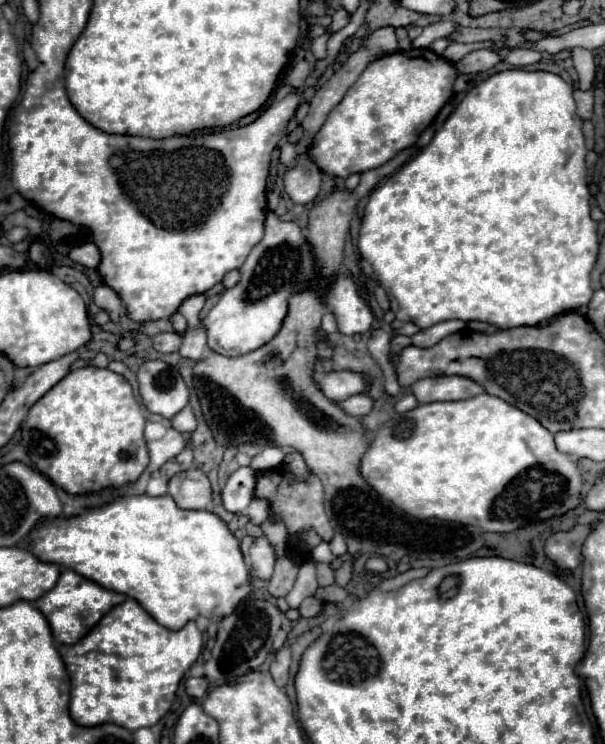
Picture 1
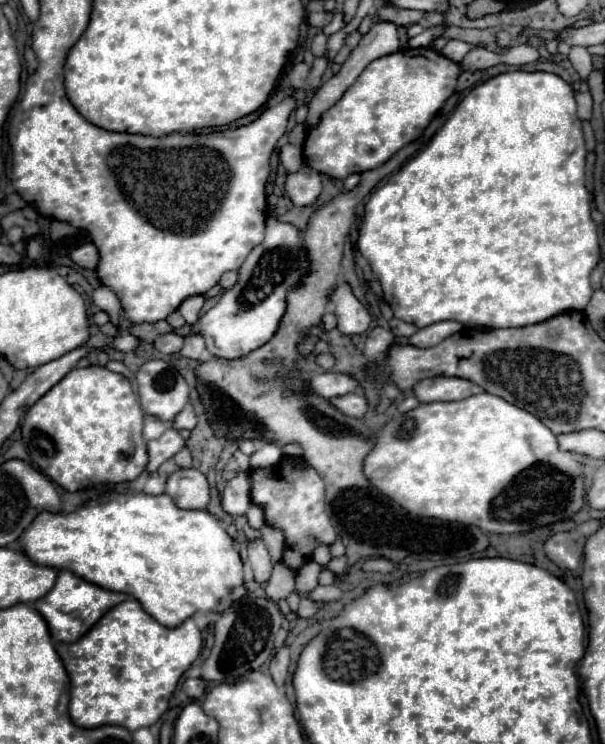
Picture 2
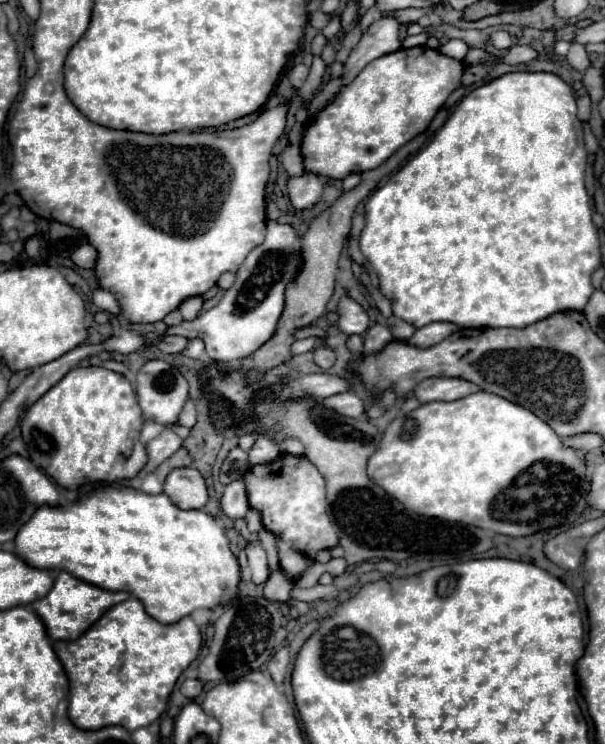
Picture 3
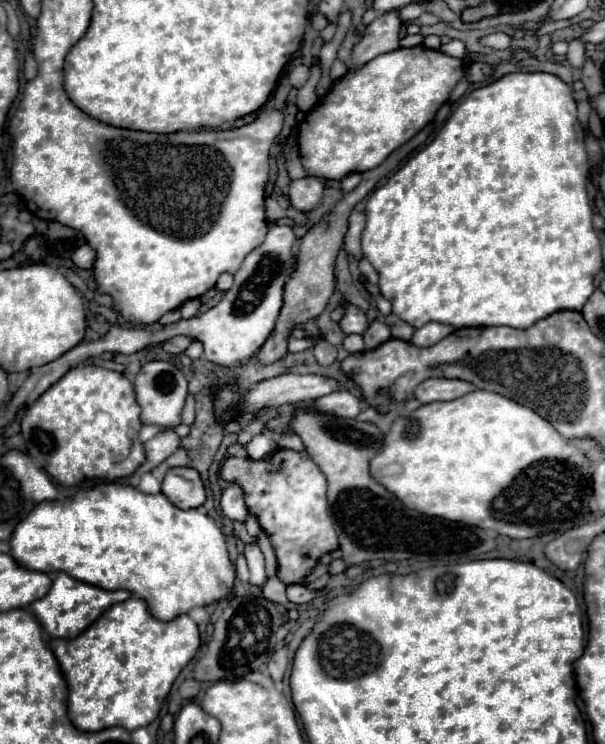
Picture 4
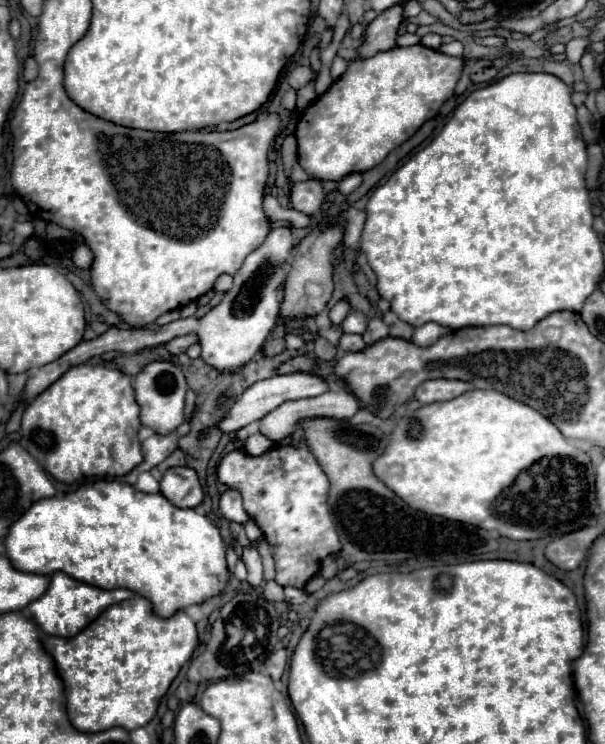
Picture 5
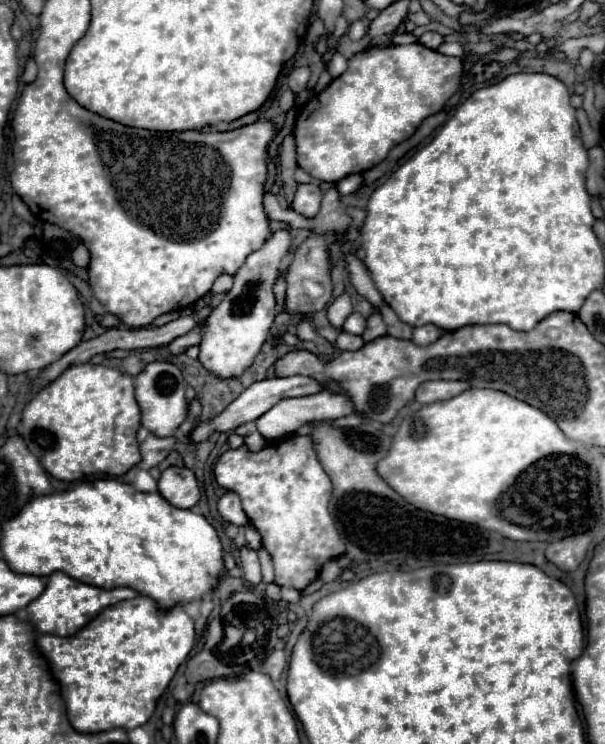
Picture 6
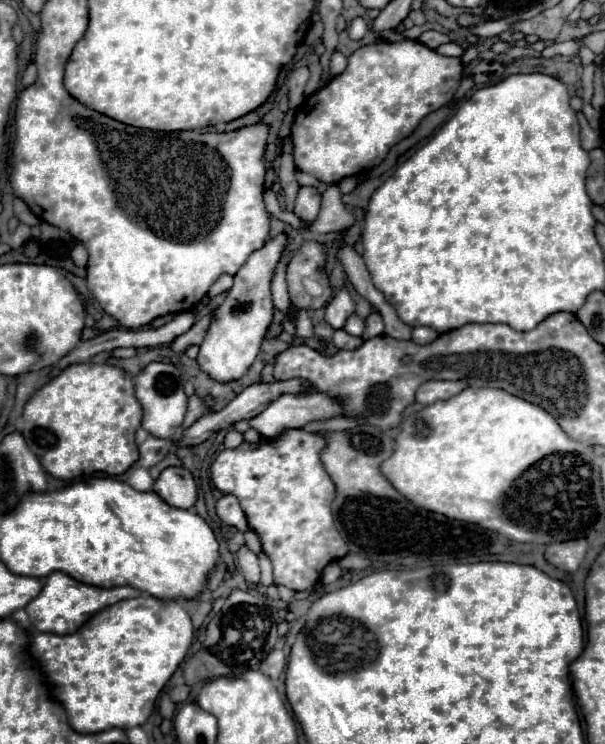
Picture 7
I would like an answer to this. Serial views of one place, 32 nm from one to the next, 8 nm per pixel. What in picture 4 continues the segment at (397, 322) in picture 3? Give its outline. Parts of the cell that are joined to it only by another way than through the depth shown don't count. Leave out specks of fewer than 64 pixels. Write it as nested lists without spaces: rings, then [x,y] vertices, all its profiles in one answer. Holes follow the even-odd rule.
[[[390,314],[386,318],[386,324],[390,326],[390,332],[392,332],[392,338],[398,338],[398,340],[410,340],[412,334],[414,334],[414,328],[410,324],[406,324],[404,320],[400,320],[398,316]]]

